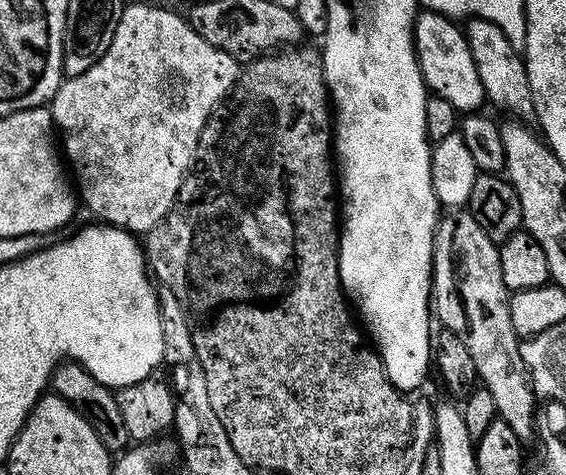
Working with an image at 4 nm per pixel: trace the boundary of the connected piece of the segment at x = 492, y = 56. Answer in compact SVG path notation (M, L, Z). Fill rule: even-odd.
M471 18L464 23L465 39L471 48L471 60L475 60L475 72L483 84L483 92L490 103L506 110L518 122L532 123L537 117L531 96L531 80L527 80L527 68L522 51L516 50L503 36L503 28L489 20Z

